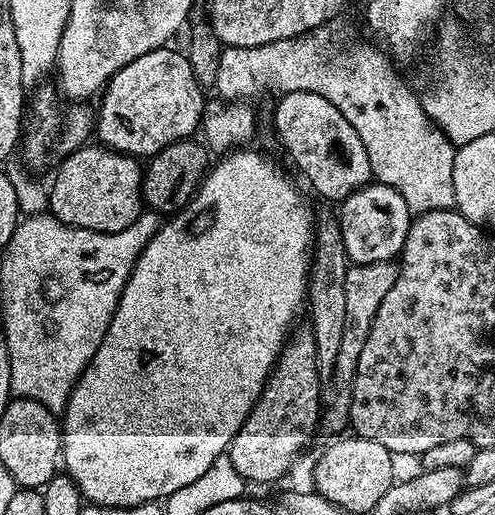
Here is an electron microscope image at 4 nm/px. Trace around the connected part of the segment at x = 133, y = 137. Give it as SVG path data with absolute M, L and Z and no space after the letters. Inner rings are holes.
M172 47L154 49L141 59L133 59L121 71L117 71L102 90L103 102L97 108L94 132L99 133L98 140L106 148L115 149L118 153L128 153L136 159L150 159L156 157L162 149L178 141L188 140L191 133L200 128L205 108L205 89L199 85L186 52L179 53Z

